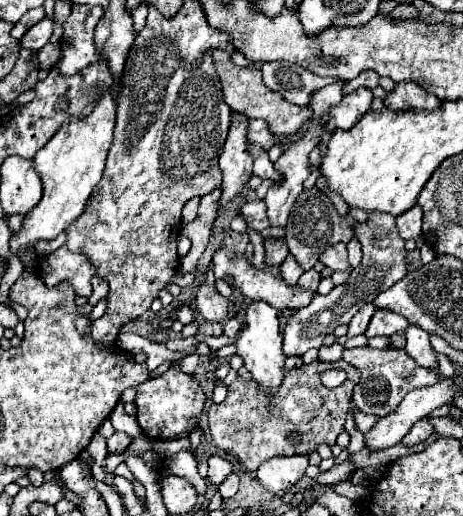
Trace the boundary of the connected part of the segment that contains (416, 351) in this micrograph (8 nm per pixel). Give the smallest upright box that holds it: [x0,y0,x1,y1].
[405,326,439,372]

